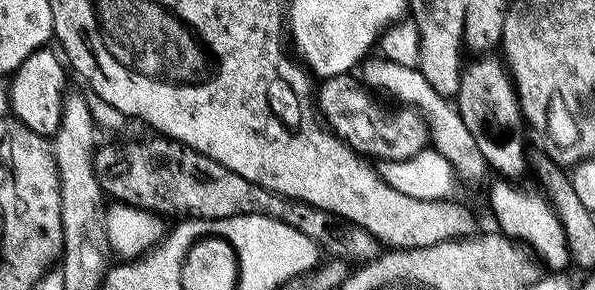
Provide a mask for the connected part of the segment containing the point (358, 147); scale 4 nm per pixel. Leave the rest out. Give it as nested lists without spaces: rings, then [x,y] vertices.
[[[353,75],[328,76],[316,88],[316,112],[327,128],[346,143],[353,152],[375,161],[403,160],[420,154],[427,147],[426,118],[416,108],[395,107],[395,112],[377,104],[371,93]]]

